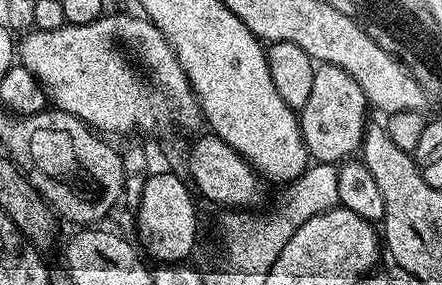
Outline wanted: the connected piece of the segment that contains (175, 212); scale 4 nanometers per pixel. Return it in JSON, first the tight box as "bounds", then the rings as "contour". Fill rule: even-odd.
{"bounds":[137,170,195,265],"contour":[[[164,170],[146,177],[143,196],[137,205],[137,235],[143,239],[142,247],[151,254],[155,262],[164,265],[178,265],[195,248],[195,200],[188,181],[182,175]],[[187,184],[188,188],[187,189]],[[191,192],[192,196],[191,197]]]}

